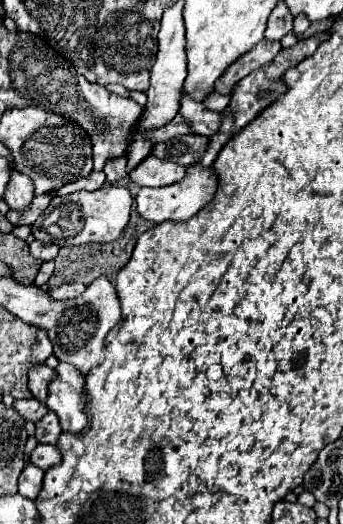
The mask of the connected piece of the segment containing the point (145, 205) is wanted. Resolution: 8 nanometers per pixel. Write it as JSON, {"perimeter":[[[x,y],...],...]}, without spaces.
{"perimeter":[[[193,163],[187,167],[185,179],[181,183],[165,185],[159,189],[153,187],[141,187],[137,195],[137,211],[143,219],[163,223],[163,221],[187,221],[193,215],[197,215],[215,195],[217,191],[217,175],[213,167],[201,167],[201,163]]]}

